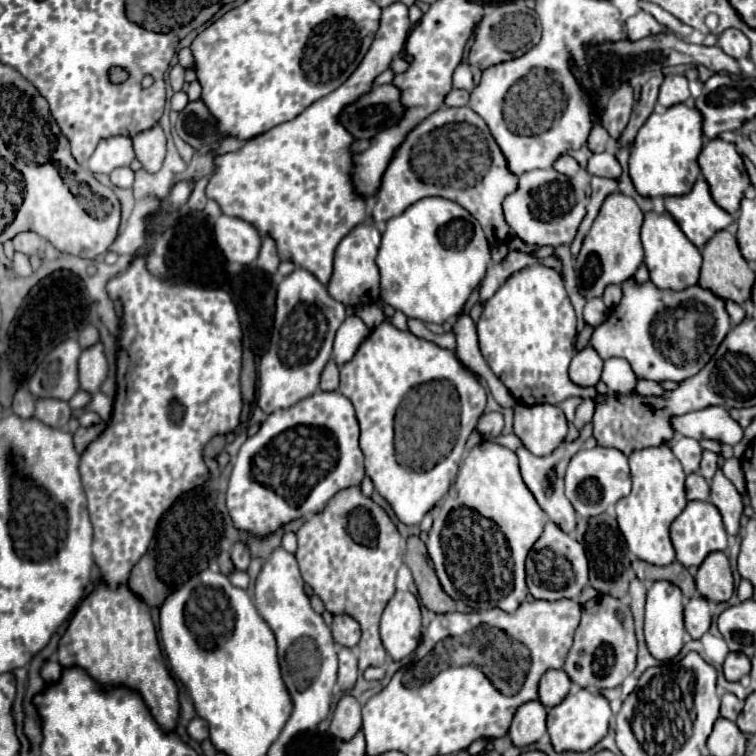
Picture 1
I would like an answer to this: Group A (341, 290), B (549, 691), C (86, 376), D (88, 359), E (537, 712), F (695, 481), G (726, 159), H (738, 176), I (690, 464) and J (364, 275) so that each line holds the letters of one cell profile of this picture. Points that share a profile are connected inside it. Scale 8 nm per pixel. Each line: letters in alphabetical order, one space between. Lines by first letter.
A J
B
C D
E
F
G H
I

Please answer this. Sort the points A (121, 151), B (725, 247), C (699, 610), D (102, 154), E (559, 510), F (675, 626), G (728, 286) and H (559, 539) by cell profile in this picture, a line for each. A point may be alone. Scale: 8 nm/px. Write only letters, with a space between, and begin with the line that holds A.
A D
B G
C
E
F
H

